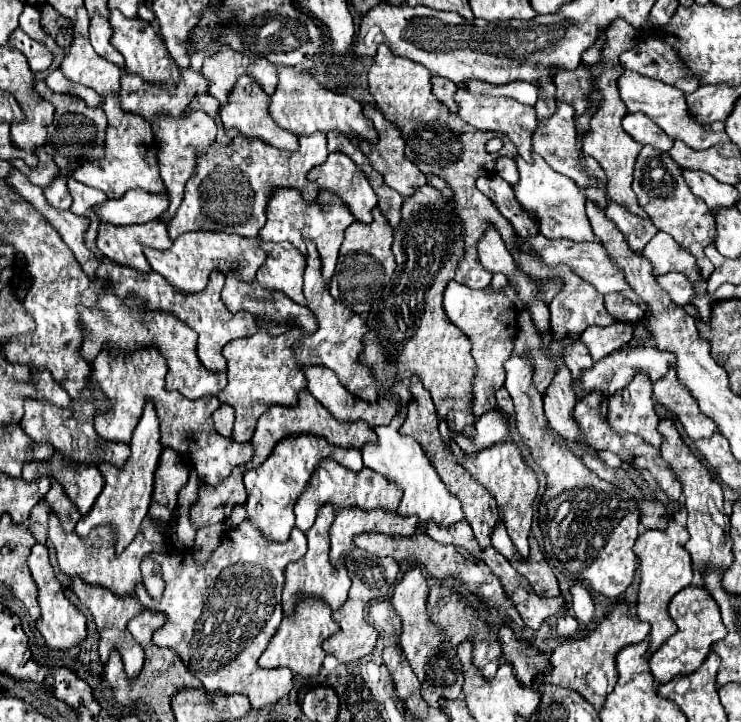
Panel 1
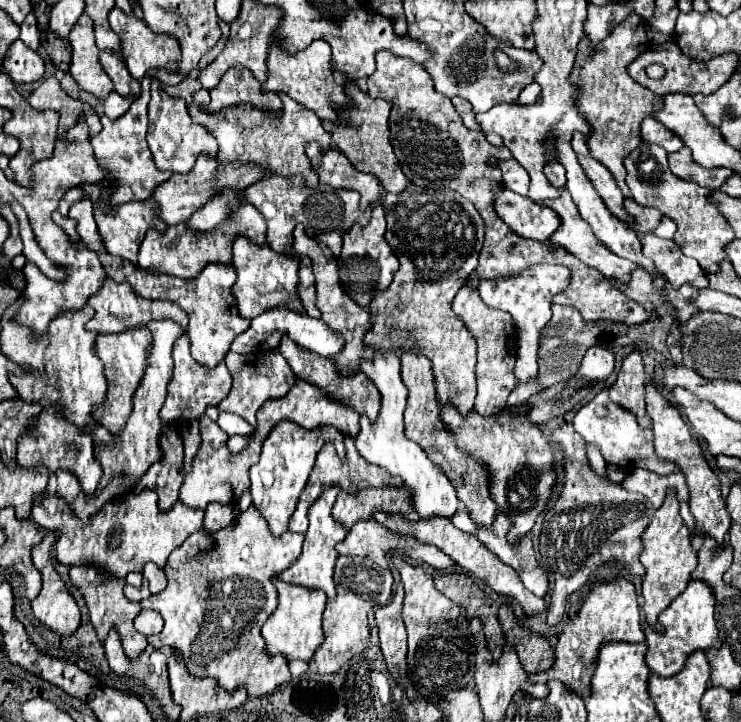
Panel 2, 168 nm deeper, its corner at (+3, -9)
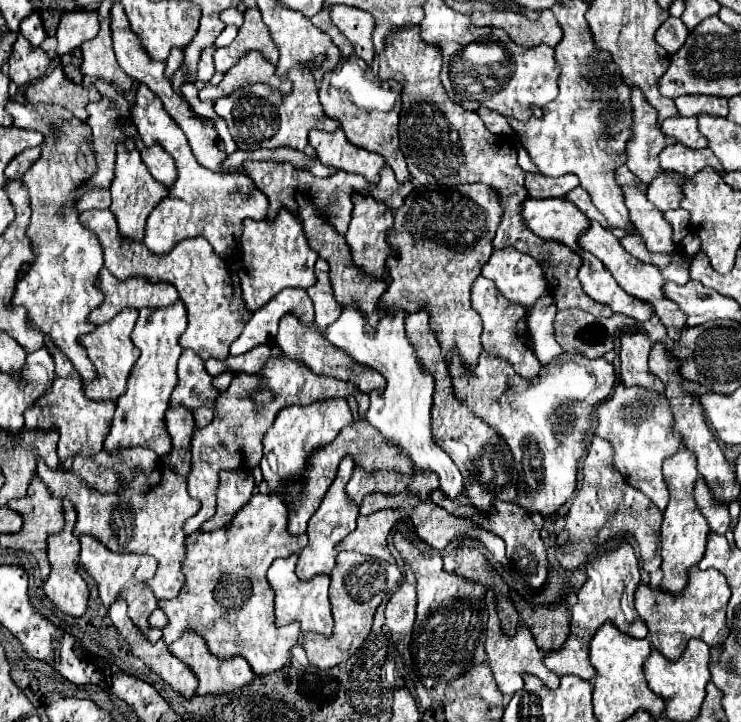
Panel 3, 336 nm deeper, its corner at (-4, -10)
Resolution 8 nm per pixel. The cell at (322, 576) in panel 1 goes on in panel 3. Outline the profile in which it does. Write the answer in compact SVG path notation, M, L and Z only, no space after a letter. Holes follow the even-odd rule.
M345 455L341 459L341 465L339 465L339 471L337 471L337 477L333 481L333 485L329 487L325 499L321 501L317 513L309 519L309 527L307 527L307 537L309 537L309 543L307 547L301 551L299 555L299 561L297 561L297 575L299 579L311 579L311 575L319 575L319 573L331 573L331 569L335 567L335 557L337 557L337 551L335 551L335 545L345 539L353 529L355 529L355 519L359 515L359 507L355 503L349 501L347 493L345 493L345 485L351 477L351 471L353 471L355 463L351 459L351 455Z

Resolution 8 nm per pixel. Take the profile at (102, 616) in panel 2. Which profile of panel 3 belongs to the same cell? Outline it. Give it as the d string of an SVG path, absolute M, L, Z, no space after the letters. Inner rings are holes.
M79 535L79 541L81 541L79 563L97 581L97 585L99 585L99 597L101 597L103 605L111 607L113 601L125 599L127 605L129 605L129 615L131 615L133 623L141 629L141 633L145 637L149 637L151 643L159 641L161 639L161 629L149 627L149 615L159 605L157 605L157 597L153 595L153 591L147 587L147 579L151 579L155 575L155 571L157 571L157 561L153 557L149 557L149 555L113 553L105 545L101 545L101 541L97 543L97 539L93 535Z

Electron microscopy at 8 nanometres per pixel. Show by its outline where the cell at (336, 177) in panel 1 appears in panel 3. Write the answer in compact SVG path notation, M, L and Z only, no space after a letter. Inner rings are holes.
M341 127L333 133L311 129L309 143L315 147L321 163L347 173L363 175L369 183L379 183L379 171L385 165L383 157L349 143Z

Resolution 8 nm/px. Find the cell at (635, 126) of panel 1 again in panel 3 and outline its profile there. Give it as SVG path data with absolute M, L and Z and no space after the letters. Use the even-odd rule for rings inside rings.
M673 117L661 123L661 129L689 149L705 149L707 139L697 129L697 117Z

